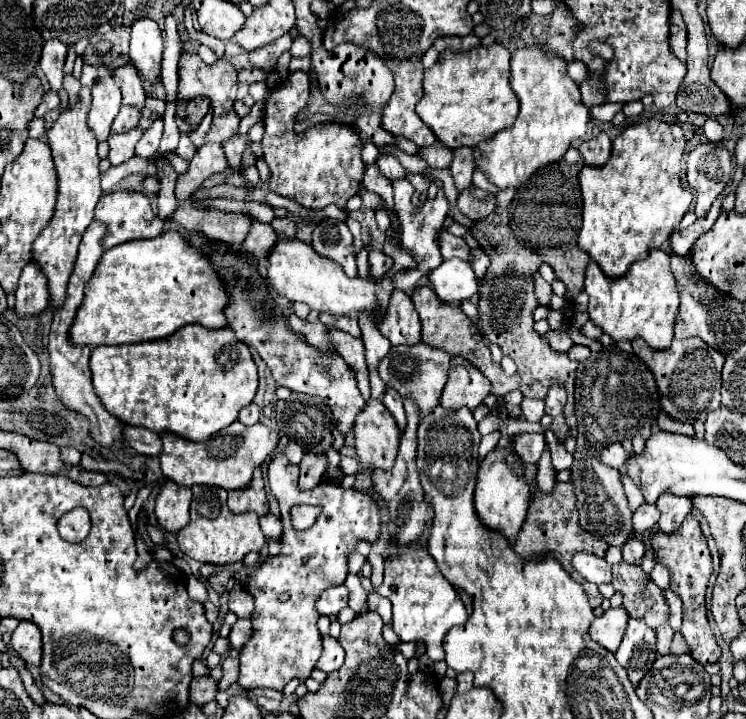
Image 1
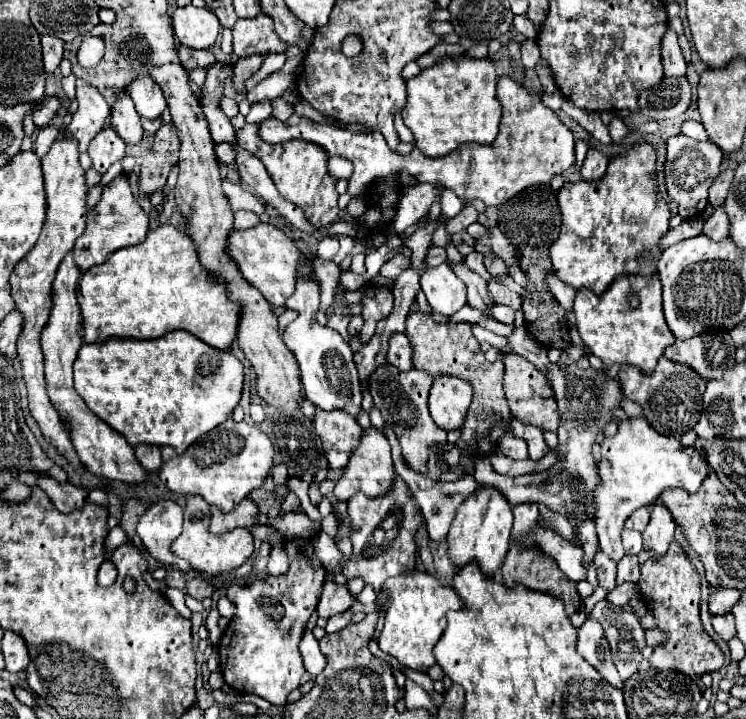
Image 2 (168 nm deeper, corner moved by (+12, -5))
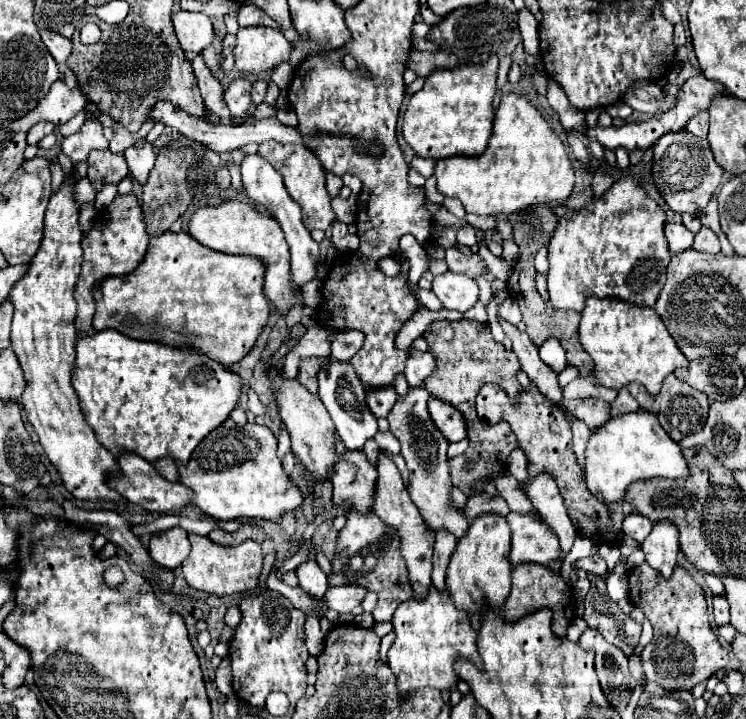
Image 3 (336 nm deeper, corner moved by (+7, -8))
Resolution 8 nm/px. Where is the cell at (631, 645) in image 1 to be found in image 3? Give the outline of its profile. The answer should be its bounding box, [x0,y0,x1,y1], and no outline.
[583,579,641,653]

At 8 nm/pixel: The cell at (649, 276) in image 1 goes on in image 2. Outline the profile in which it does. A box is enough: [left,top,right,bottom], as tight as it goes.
[574,274,674,374]

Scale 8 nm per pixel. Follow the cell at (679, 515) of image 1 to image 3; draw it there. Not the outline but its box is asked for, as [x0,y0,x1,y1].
[641,521,679,579]

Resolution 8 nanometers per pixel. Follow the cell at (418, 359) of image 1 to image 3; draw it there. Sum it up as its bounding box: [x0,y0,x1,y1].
[387,387,469,539]

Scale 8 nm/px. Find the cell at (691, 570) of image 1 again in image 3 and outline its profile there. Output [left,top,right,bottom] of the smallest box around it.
[629,563,729,691]

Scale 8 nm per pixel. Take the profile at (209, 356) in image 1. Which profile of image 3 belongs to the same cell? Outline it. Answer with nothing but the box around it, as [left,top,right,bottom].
[73,329,241,465]

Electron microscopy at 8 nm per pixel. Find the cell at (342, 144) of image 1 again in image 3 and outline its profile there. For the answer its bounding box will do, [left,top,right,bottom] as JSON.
[259,141,335,231]

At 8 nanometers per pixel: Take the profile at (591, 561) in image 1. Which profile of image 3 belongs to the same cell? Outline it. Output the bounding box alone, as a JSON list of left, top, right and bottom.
[507,513,561,567]

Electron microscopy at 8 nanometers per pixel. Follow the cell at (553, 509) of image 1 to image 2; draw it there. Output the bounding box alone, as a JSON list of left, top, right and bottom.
[500,544,582,616]

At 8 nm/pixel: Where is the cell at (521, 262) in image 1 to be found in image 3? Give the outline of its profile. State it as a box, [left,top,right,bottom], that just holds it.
[477,383,625,545]

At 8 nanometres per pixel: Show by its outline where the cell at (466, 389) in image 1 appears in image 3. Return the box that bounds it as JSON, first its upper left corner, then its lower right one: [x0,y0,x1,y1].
[427,395,467,441]

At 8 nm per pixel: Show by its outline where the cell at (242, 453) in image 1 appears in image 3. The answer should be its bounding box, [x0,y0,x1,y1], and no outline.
[179,419,303,523]

